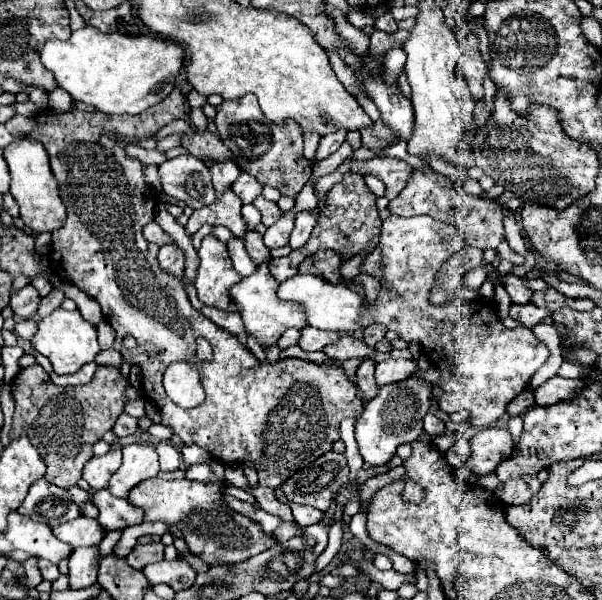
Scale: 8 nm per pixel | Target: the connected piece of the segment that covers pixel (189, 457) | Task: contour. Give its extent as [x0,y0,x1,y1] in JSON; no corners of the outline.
[181,446,205,466]

